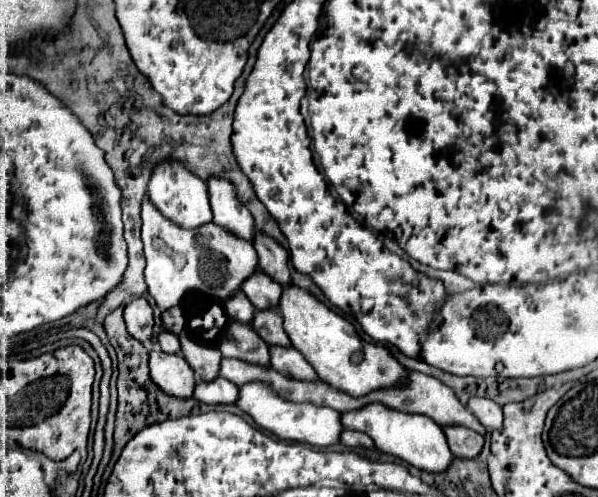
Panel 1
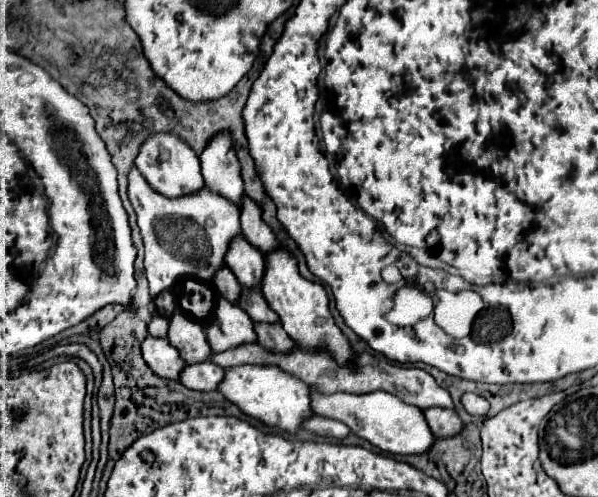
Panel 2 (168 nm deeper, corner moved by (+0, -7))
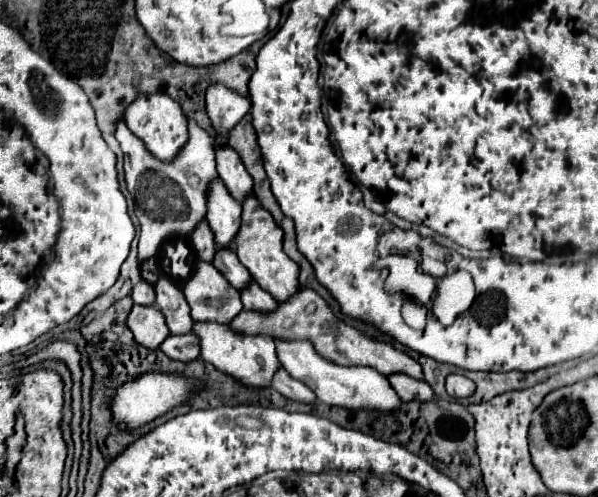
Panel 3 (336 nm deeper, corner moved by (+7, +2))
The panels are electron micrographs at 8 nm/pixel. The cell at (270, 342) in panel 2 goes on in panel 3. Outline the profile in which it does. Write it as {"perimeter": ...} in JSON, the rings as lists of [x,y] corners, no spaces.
{"perimeter":[[[250,281],[242,291],[240,291],[244,309],[256,309],[256,311],[268,311],[272,307],[276,307],[274,297],[270,297],[270,293],[262,291],[262,287],[256,281]]]}

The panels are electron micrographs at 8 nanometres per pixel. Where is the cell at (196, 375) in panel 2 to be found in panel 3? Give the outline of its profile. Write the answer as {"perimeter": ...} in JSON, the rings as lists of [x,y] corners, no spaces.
{"perimeter":[[[194,333],[170,335],[166,341],[162,341],[160,349],[176,361],[192,361],[200,355],[200,339]]]}

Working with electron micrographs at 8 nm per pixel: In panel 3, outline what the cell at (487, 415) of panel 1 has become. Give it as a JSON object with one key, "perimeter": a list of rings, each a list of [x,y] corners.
{"perimeter":[[[452,373],[450,377],[446,377],[446,391],[450,397],[470,397],[474,393],[474,389],[476,389],[474,381],[470,381],[464,375]]]}

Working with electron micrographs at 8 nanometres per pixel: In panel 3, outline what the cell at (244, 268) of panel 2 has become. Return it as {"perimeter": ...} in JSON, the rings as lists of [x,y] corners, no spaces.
{"perimeter":[[[214,179],[214,185],[210,185],[210,193],[206,193],[206,207],[206,221],[214,231],[216,245],[230,247],[240,229],[242,205],[230,197],[222,179]]]}

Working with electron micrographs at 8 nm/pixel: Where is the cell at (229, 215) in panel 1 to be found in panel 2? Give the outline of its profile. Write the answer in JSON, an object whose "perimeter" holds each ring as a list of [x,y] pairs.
{"perimeter":[[[217,134],[207,144],[199,160],[201,160],[203,178],[205,178],[205,188],[217,194],[225,194],[229,202],[241,208],[243,180],[239,174],[239,160],[231,148],[229,134]]]}

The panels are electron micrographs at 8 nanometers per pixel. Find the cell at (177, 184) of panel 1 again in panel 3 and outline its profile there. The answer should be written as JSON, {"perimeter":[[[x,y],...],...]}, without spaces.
{"perimeter":[[[148,93],[148,95],[136,97],[130,103],[130,107],[126,107],[124,121],[126,125],[130,125],[130,131],[146,143],[146,149],[162,161],[170,161],[188,141],[186,115],[182,113],[182,107],[172,97],[166,97],[166,93]]]}

